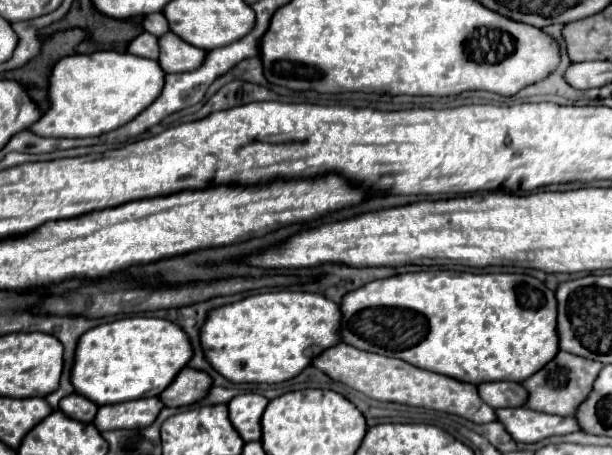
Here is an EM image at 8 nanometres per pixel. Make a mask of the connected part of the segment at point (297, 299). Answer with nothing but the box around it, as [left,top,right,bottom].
[201,290,341,384]

